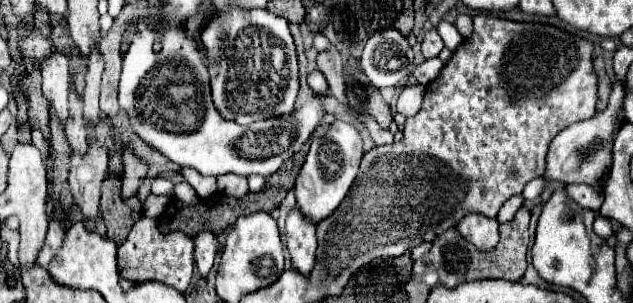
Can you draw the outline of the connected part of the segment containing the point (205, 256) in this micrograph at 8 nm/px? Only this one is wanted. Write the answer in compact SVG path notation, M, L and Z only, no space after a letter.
M200 232L196 236L194 258L196 258L196 266L202 272L202 276L206 276L212 270L214 258L218 254L218 248L220 248L220 242L218 242L216 234L212 234L212 232Z

